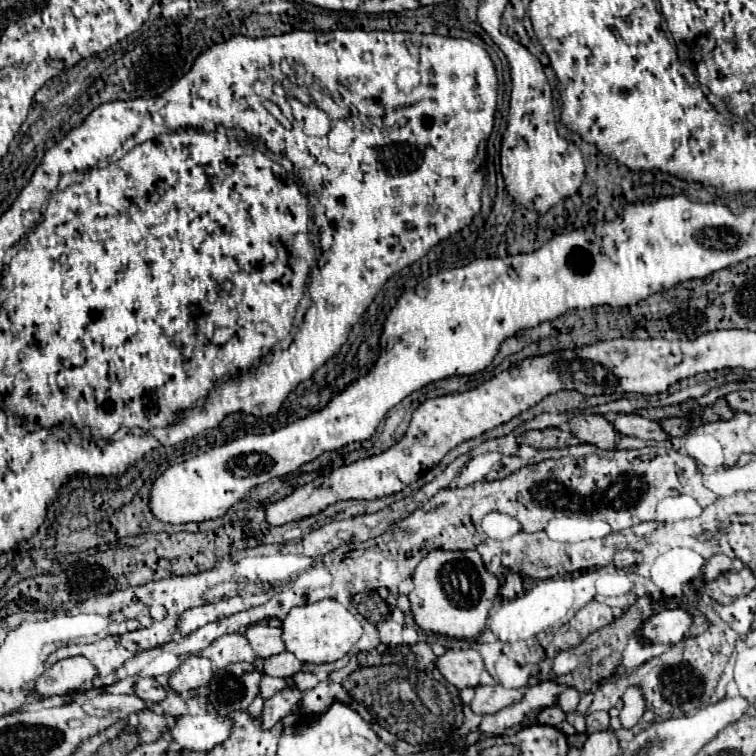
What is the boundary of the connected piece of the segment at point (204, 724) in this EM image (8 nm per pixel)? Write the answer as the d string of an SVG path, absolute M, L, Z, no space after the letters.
M220 713L182 715L168 727L168 733L182 751L210 751L230 735L232 721Z

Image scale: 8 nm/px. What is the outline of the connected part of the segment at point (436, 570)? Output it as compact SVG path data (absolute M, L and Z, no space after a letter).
M432 549L418 563L412 579L414 589L408 599L412 603L414 621L426 631L456 639L476 637L484 629L488 611L500 589L496 575L484 567L478 551Z

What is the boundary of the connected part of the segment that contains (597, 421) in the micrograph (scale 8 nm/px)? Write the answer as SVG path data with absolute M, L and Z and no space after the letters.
M574 415L568 421L570 431L582 443L592 443L600 449L614 449L616 447L616 431L612 423L604 419L604 415Z

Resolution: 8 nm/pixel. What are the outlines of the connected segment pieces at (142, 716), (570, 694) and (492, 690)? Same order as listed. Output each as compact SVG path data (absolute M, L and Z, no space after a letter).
M144 709L138 713L138 737L140 737L140 741L144 741L144 743L156 741L166 727L168 727L168 723L166 723L164 715L158 715L150 709Z
M570 687L570 689L566 689L566 691L560 695L558 707L560 707L564 713L568 713L568 711L574 711L574 709L578 707L578 703L580 703L580 693L578 693L574 687Z
M498 683L496 685L480 685L474 691L476 691L476 695L470 703L470 709L478 715L496 713L496 711L522 699L522 693L518 689L506 689Z

